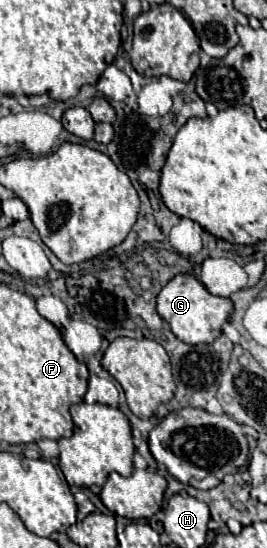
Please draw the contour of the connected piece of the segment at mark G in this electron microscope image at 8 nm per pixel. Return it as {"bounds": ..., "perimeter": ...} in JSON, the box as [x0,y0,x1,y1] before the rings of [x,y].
{"bounds":[156,275,232,345],"perimeter":[[[174,275],[158,293],[156,301],[158,315],[170,325],[172,333],[190,345],[212,343],[220,333],[224,321],[228,321],[232,313],[232,301],[224,297],[214,297],[208,289],[192,275]]]}

